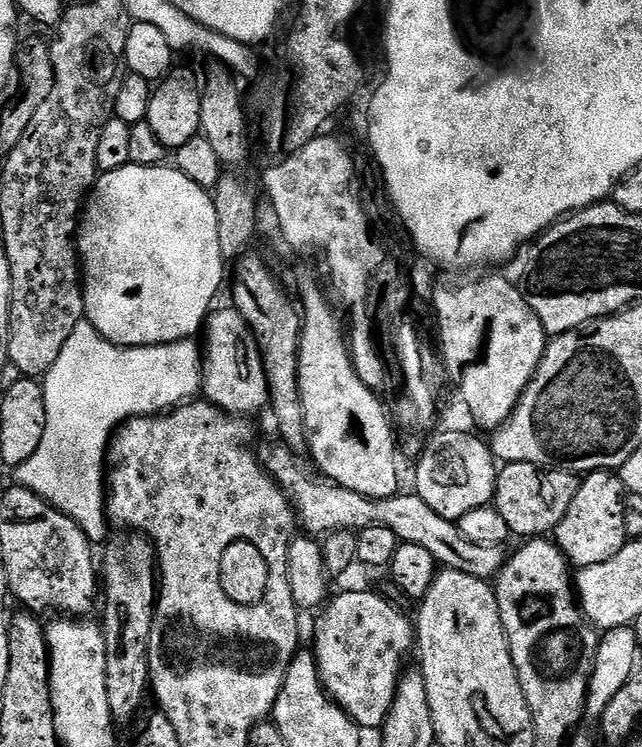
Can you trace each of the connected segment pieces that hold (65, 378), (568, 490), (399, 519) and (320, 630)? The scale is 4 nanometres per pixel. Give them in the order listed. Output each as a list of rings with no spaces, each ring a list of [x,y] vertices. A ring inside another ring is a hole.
[[[85,318],[78,322],[78,326],[74,326],[74,334],[70,334],[70,338],[66,338],[66,346],[62,346],[62,354],[58,354],[58,362],[54,362],[54,366],[50,366],[48,375],[43,377],[42,383],[46,398],[46,430],[42,433],[42,442],[39,444],[38,450],[34,450],[34,454],[26,462],[22,462],[20,468],[15,469],[14,476],[20,479],[17,480],[19,487],[29,488],[31,492],[42,497],[47,504],[53,504],[62,514],[74,518],[74,522],[78,522],[78,526],[86,534],[88,540],[103,541],[109,535],[108,528],[110,529],[110,521],[106,511],[106,453],[108,444],[112,441],[112,434],[121,424],[133,420],[136,416],[154,416],[171,412],[179,408],[181,404],[195,401],[202,392],[201,345],[195,339],[190,339],[179,340],[173,344],[155,344],[145,348],[119,348],[116,344],[111,344],[106,338],[102,338],[95,326]]]
[[[504,464],[496,473],[494,507],[506,521],[509,533],[520,538],[544,538],[555,533],[558,522],[566,518],[581,477],[557,468],[538,468],[534,464]]]
[[[285,446],[277,447],[268,452],[266,471],[290,499],[305,533],[327,534],[337,530],[386,526],[386,530],[394,530],[394,534],[401,542],[423,546],[425,550],[430,550],[430,554],[434,554],[437,565],[444,568],[453,568],[462,574],[470,574],[474,578],[482,578],[486,581],[491,581],[500,573],[500,567],[506,559],[503,547],[478,546],[476,542],[470,542],[462,534],[457,521],[447,520],[434,514],[434,510],[430,510],[430,506],[426,506],[426,502],[422,502],[420,496],[397,494],[385,500],[371,500],[362,494],[354,494],[354,490],[346,490],[333,484],[303,455],[292,452]]]
[[[344,592],[341,596],[333,595],[319,613],[320,621],[316,624],[314,655],[320,671],[320,681],[324,683],[325,690],[336,701],[336,705],[364,730],[383,728],[405,667],[404,655],[408,651],[411,653],[414,648],[413,621],[409,617],[407,620],[387,596],[376,592]]]

